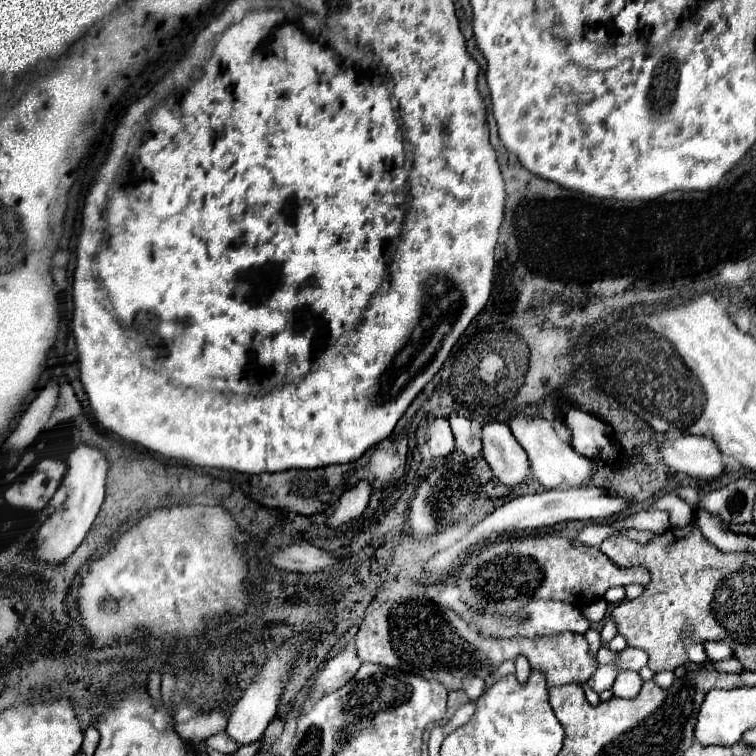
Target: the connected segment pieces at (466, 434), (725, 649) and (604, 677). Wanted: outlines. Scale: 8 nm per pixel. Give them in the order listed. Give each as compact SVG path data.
M451 414L451 416L449 416L449 424L451 424L453 436L455 436L457 448L459 448L467 458L477 458L477 456L481 456L481 440L473 434L469 418Z
M707 642L705 644L705 652L707 658L711 662L719 662L719 660L729 660L733 656L733 650L725 644L725 642Z
M617 663L600 665L595 674L587 681L591 688L597 693L610 689L618 675Z

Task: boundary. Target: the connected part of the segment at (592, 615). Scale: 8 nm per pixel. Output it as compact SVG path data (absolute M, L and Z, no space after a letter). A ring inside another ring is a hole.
M597 600L593 604L587 604L581 612L583 612L583 616L587 616L591 620L591 624L597 624L597 622L603 620L605 608L607 608L607 602L605 600Z

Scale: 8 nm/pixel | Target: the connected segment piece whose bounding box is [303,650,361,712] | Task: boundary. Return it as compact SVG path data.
M343 650L335 658L331 658L325 664L325 668L317 672L311 694L303 704L303 712L307 712L321 696L345 686L355 676L359 666L361 666L361 660L355 656L355 650Z

